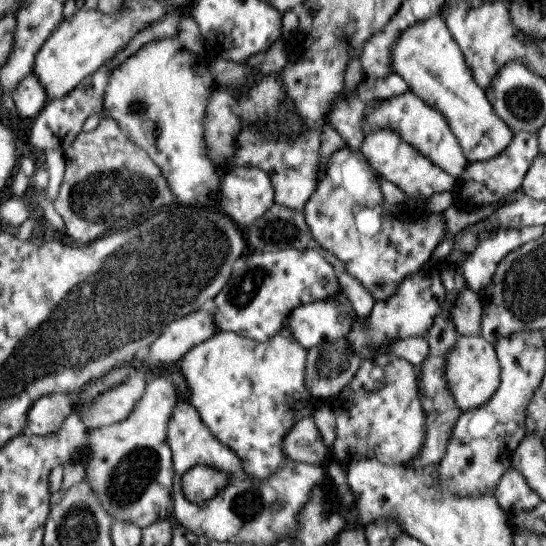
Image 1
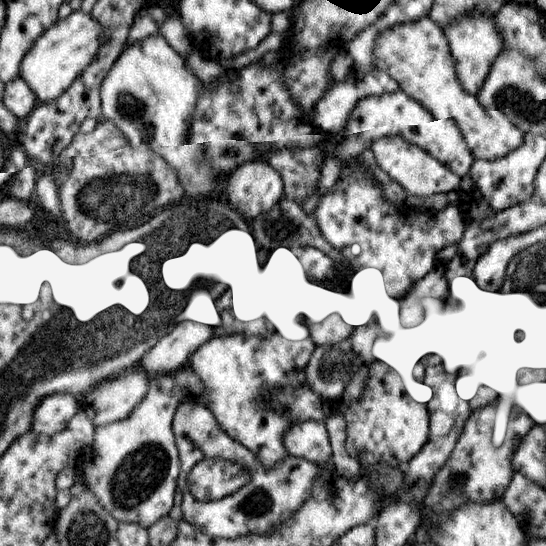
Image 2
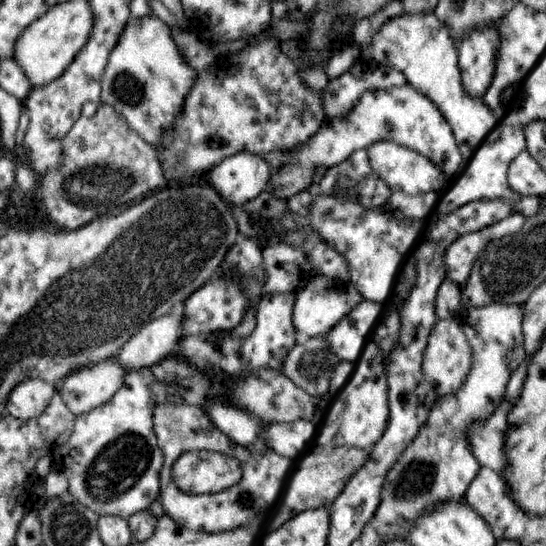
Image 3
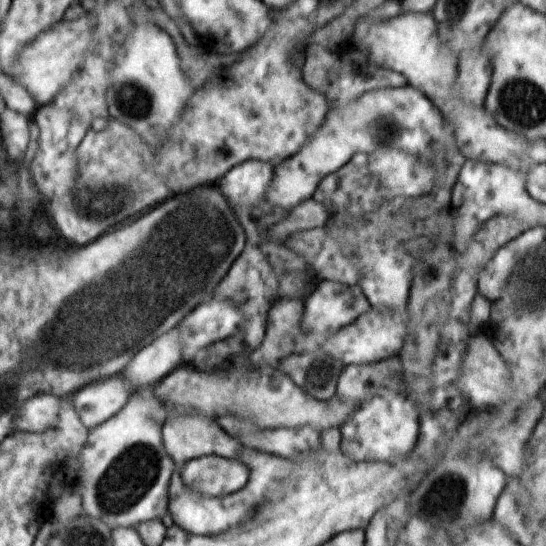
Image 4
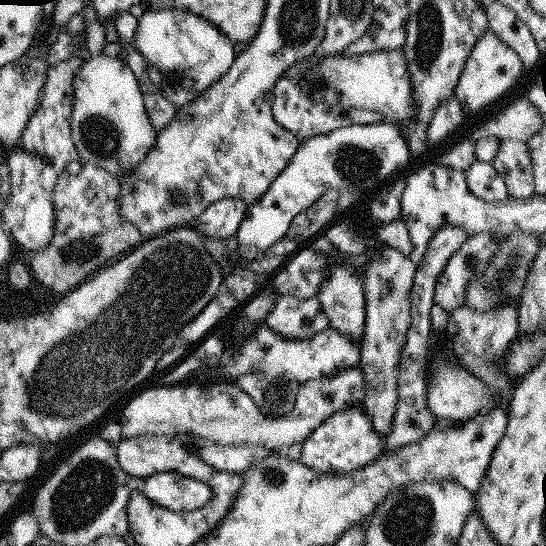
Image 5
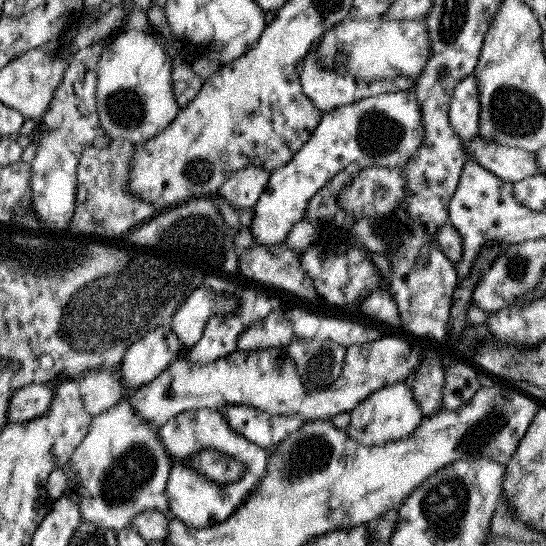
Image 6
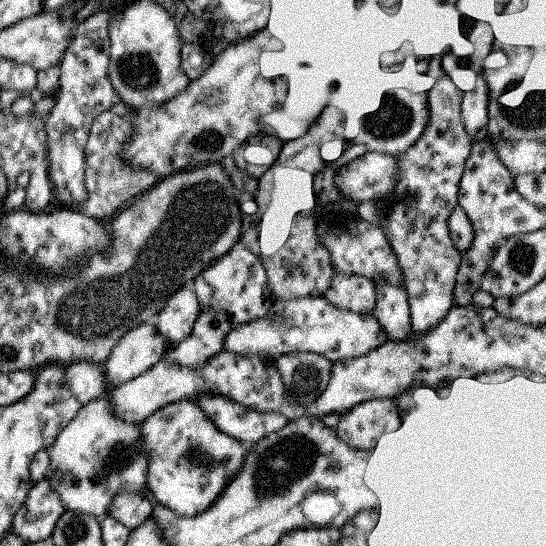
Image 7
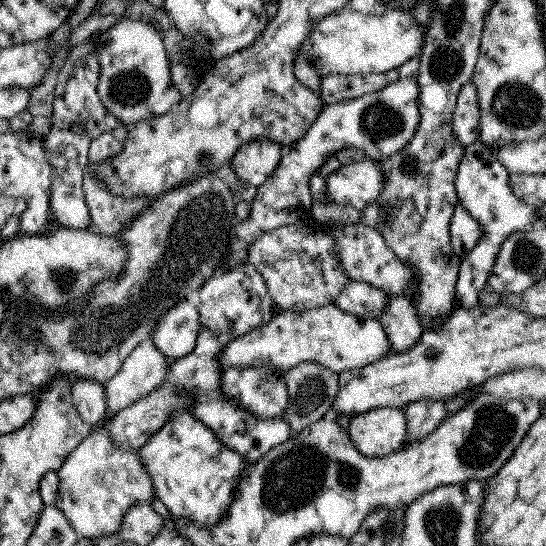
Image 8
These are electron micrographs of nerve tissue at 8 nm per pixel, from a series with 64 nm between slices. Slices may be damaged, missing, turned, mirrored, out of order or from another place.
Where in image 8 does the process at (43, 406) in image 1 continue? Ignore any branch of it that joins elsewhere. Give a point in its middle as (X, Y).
(11, 414)

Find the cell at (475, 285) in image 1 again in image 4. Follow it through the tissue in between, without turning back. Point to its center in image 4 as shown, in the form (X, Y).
(493, 272)

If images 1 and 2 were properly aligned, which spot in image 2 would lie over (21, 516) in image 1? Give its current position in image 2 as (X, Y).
(29, 515)

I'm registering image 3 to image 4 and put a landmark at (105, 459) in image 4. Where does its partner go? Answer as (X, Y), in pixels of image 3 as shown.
(92, 447)

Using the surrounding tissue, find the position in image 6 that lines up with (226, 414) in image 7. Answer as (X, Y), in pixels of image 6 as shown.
(239, 418)

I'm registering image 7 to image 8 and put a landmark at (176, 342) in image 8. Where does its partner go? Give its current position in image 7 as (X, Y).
(171, 325)

